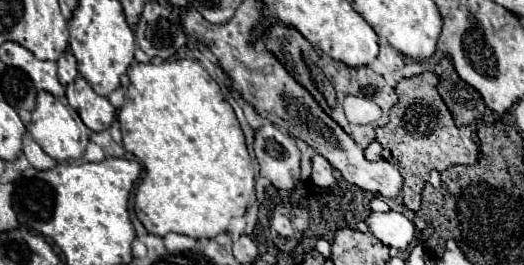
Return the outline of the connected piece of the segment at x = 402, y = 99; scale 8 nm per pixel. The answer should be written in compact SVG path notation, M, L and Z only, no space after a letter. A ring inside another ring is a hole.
M422 73L410 79L402 79L396 85L398 103L390 109L388 125L376 131L376 141L390 153L398 171L404 177L402 199L404 205L412 211L420 209L420 191L428 181L432 169L444 171L452 165L472 165L478 159L478 147L470 137L464 137L462 131L456 127L448 107L440 99L438 91L438 77L434 73Z

